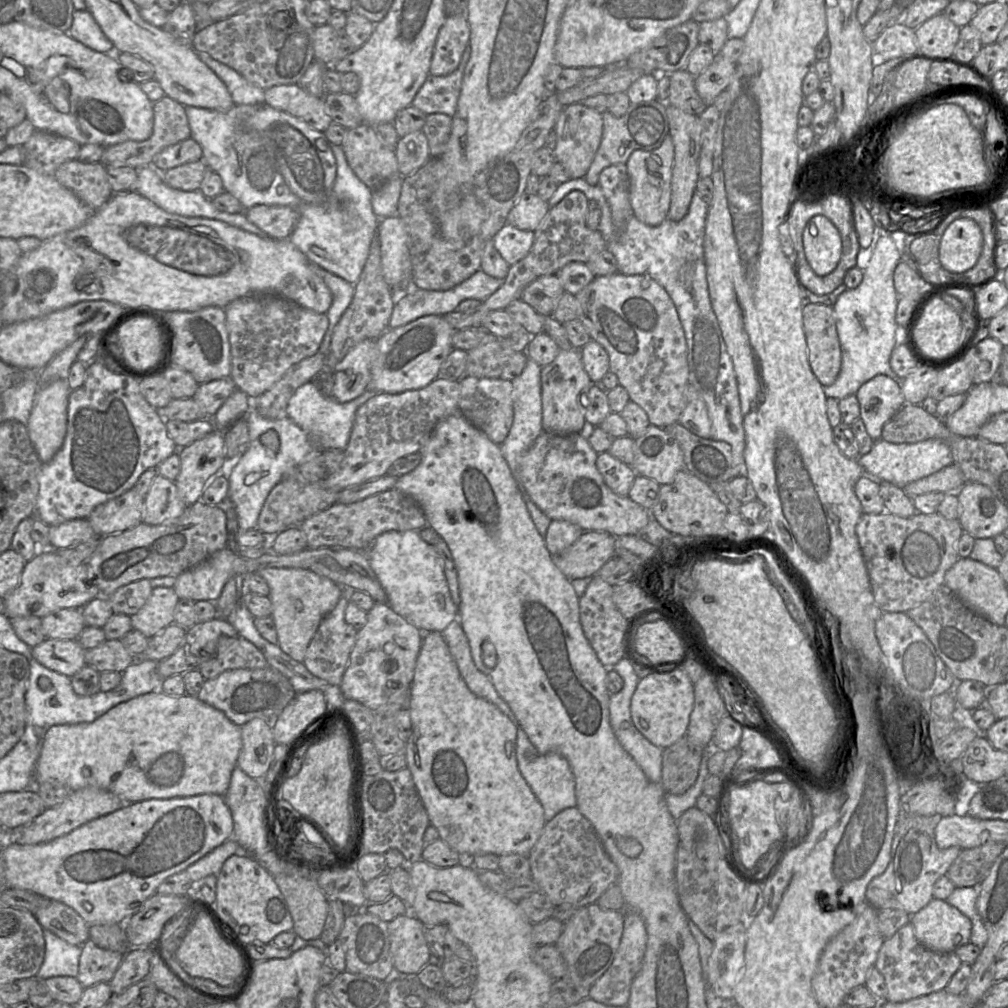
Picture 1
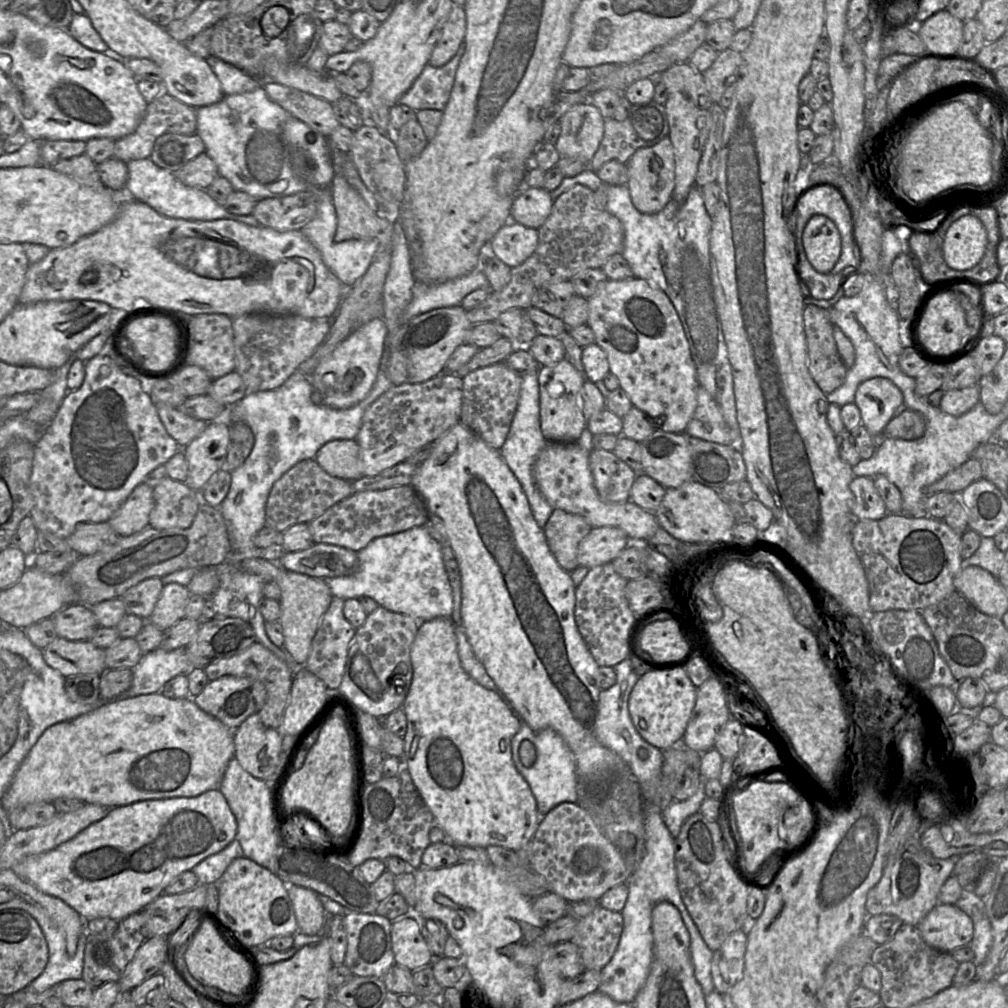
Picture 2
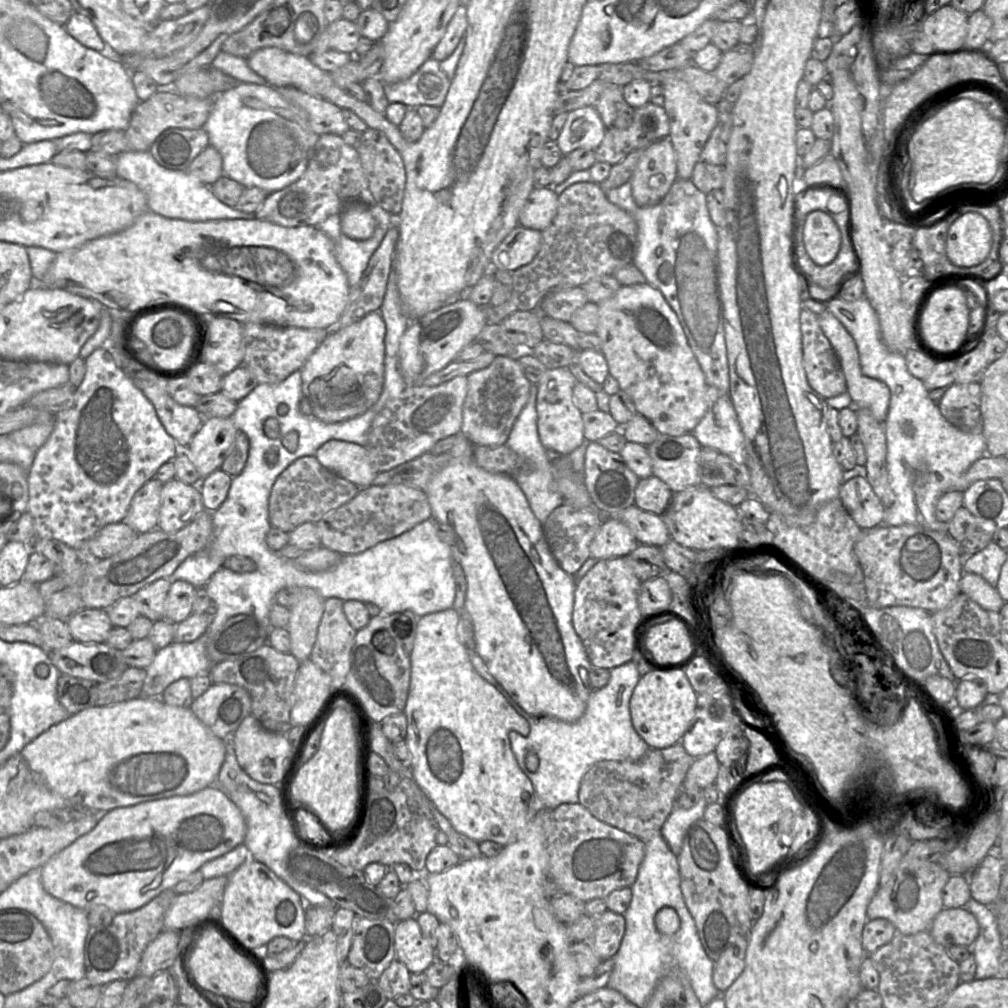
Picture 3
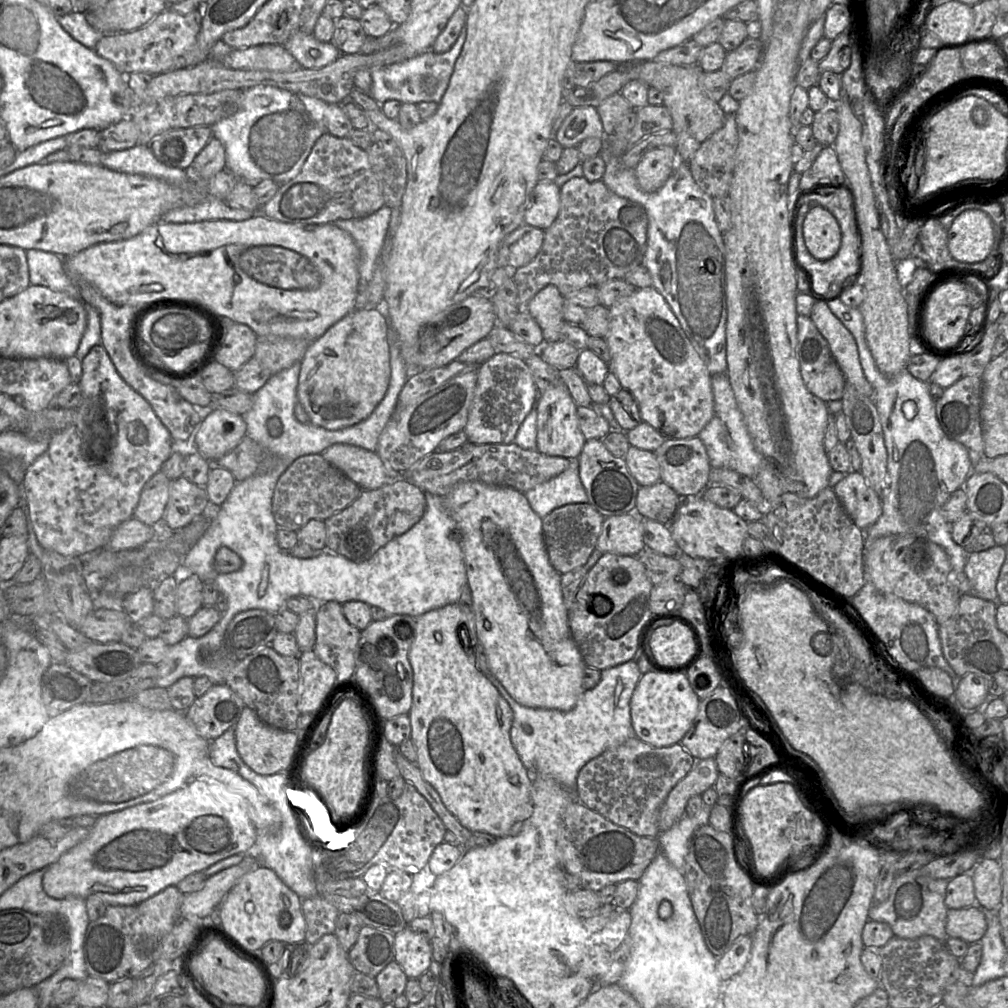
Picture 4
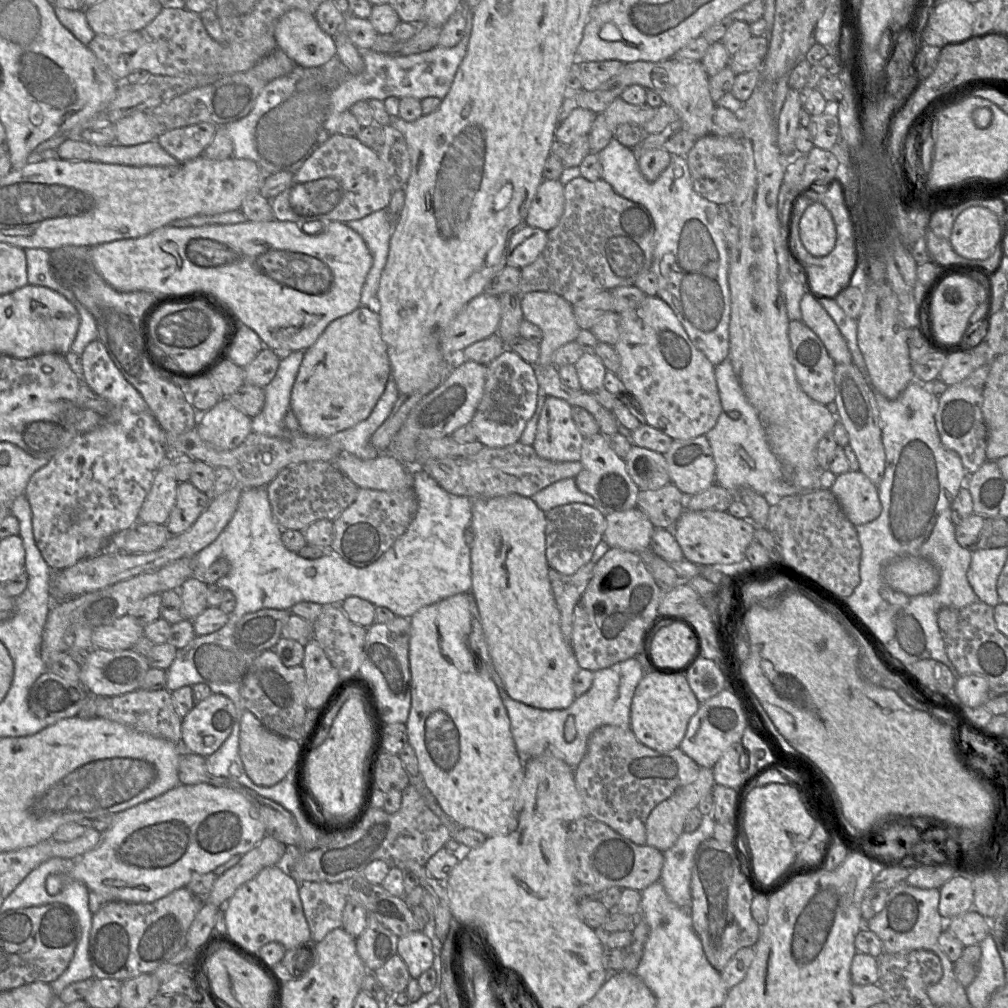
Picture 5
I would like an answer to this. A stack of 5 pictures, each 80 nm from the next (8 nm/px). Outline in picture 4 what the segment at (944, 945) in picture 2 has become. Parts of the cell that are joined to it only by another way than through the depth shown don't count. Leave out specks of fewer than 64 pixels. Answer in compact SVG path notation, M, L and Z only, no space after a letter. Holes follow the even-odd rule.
M976 902L970 907L948 909L945 929L948 937L961 939L968 945L977 943L987 930L984 911Z

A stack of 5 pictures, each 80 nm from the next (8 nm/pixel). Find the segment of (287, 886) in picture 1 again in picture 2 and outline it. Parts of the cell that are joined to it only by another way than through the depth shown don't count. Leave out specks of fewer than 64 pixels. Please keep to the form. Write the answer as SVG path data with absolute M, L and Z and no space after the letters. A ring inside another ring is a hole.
M286 884L292 901L298 931L306 935L316 935L325 929L327 913L319 899L319 894L311 889Z

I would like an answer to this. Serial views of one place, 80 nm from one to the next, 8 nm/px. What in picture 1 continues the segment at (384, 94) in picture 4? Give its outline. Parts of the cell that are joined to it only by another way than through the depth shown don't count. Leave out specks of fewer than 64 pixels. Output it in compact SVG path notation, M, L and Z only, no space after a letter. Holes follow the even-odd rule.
M468 43L456 70L446 76L429 74L411 105L425 114L443 113L452 117L457 109L464 70L471 54Z

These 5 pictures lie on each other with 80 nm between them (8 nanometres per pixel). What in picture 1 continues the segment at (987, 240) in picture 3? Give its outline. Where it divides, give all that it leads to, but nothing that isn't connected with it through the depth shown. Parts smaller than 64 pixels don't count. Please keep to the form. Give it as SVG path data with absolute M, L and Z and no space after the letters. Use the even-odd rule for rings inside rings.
M969 218L954 220L944 232L939 246L942 267L952 273L963 273L975 266L983 250L979 225Z

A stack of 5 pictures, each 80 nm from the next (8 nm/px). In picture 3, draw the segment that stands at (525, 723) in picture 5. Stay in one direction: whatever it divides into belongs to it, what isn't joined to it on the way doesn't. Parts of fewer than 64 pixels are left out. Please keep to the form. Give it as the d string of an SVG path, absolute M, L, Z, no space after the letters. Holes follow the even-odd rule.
M468 650L468 655L477 673L495 687L514 710L529 723L528 736L522 736L515 731L510 731L508 736L515 759L531 781L539 807L542 809L554 810L561 804L578 803L581 780L597 762L637 761L650 749L638 735L631 721L630 699L640 679L637 667L632 661L610 669L609 682L601 689L592 690L583 716L576 722L564 722L553 717L534 717L528 714L490 674L475 650ZM529 751L534 751L538 757L539 766L535 772L528 771L525 764L525 757Z

